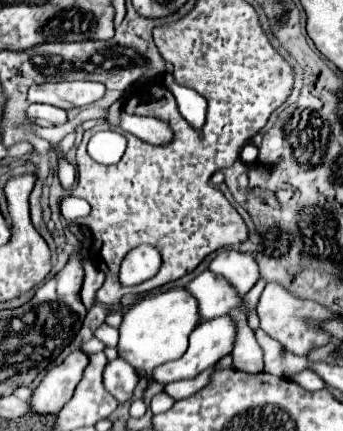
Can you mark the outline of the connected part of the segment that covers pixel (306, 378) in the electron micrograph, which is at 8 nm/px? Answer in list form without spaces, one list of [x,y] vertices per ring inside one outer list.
[[[303,370],[301,374],[293,376],[291,380],[295,380],[299,386],[303,386],[305,390],[319,390],[319,388],[325,388],[325,382],[321,380],[321,376],[317,376],[313,370]]]

